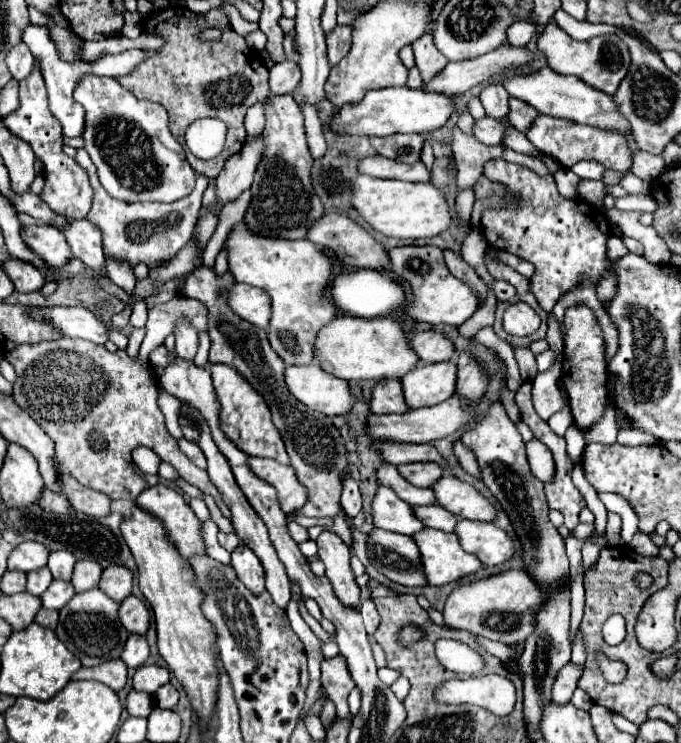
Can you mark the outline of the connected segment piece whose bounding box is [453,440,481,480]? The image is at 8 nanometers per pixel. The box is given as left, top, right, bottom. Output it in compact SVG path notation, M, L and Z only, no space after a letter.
M457 440L457 442L453 444L453 454L455 454L459 466L461 466L465 472L469 472L469 474L475 476L477 480L481 480L481 468L479 468L479 464L477 464L477 456L473 454L473 450L469 450L461 440Z

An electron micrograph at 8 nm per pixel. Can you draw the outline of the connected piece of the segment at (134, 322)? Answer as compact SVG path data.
M143 301L137 302L130 316L131 325L138 328L145 326L146 315L148 315L146 304Z

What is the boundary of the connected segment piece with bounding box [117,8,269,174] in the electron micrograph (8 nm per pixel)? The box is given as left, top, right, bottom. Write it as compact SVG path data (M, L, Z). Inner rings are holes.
M187 8L159 10L143 22L143 32L163 38L163 46L157 48L153 56L145 58L133 72L119 76L117 82L133 92L139 100L151 100L165 106L169 114L169 130L175 138L179 138L183 146L185 122L193 122L203 116L221 118L227 124L223 154L211 162L203 162L203 174L215 174L215 170L223 166L225 156L231 156L243 148L243 118L247 108L269 96L269 72L265 64L257 52L249 50L245 38L231 30L229 18L221 10L211 10L201 16ZM207 28L221 30L221 40L199 42L197 34Z

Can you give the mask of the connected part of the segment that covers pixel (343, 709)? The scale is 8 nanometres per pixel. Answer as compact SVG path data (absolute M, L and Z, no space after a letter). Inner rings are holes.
M339 654L331 660L321 662L321 684L329 696L329 700L336 706L336 714L339 719L349 719L350 714L347 698L349 692L355 688L355 682L347 670L345 658Z

